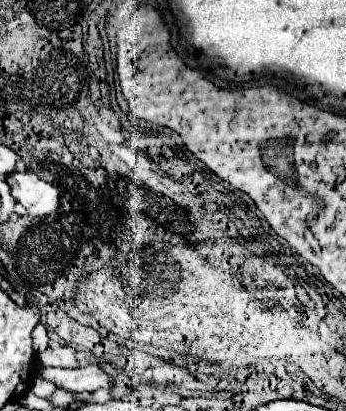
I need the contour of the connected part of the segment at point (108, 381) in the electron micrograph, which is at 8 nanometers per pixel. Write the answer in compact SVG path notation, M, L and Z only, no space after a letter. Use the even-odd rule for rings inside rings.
M95 364L79 368L43 368L41 378L53 380L67 392L93 392L99 388L111 390L115 386L113 378Z

